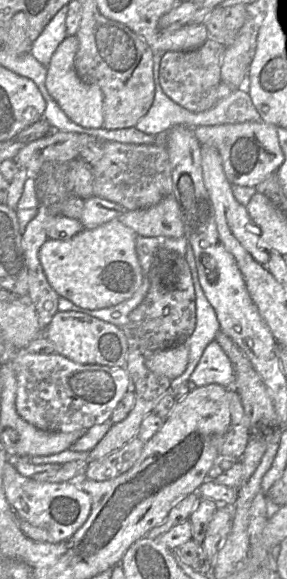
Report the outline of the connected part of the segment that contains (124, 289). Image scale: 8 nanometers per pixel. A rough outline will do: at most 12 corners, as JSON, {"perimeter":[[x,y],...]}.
{"perimeter":[[119,219],[39,250],[46,278],[84,309],[141,286],[136,233]]}

